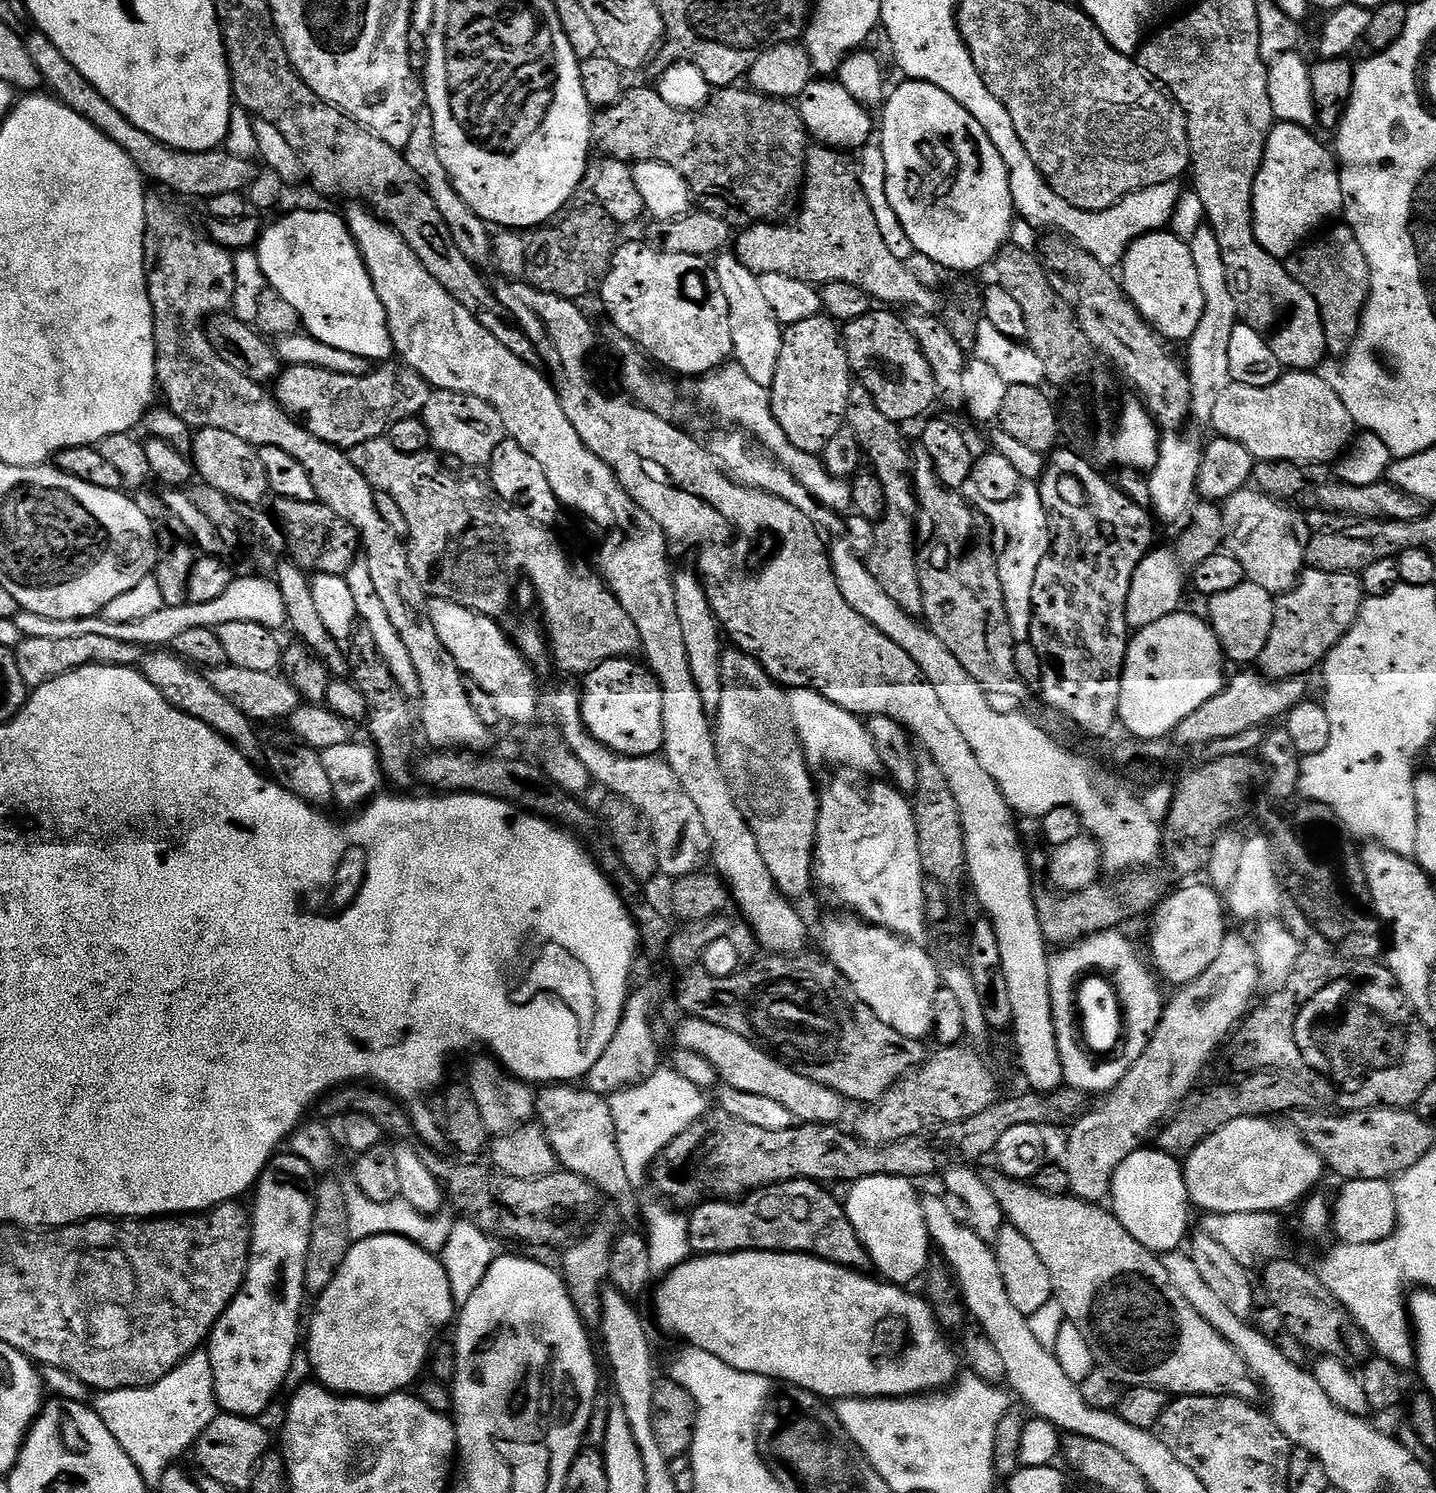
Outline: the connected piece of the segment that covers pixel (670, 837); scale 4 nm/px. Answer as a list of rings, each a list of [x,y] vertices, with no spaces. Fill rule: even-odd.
[[[564,692],[560,696],[560,732],[563,743],[567,744],[568,749],[587,766],[588,773],[591,774],[593,781],[608,791],[613,797],[630,802],[646,818],[646,822],[652,831],[652,837],[656,843],[656,853],[658,854],[658,866],[663,875],[669,878],[677,878],[692,875],[701,871],[702,866],[707,865],[710,860],[712,843],[706,834],[706,826],[702,823],[702,818],[698,815],[690,794],[686,794],[686,789],[682,782],[678,782],[678,774],[668,764],[667,759],[659,755],[654,756],[623,756],[606,746],[602,746],[586,730],[586,726],[580,717],[580,701],[577,693]]]

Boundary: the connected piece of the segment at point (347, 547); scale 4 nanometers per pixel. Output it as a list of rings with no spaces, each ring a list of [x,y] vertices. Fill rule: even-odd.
[[[279,499],[276,504],[274,514],[281,524],[282,534],[288,540],[289,559],[306,572],[344,576],[349,566],[355,563],[360,550],[359,536],[354,526],[319,501],[306,503]]]

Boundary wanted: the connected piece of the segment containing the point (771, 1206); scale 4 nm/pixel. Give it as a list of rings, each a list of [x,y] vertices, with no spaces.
[[[787,1180],[760,1188],[739,1200],[708,1200],[697,1204],[687,1213],[692,1251],[701,1256],[727,1252],[801,1252],[803,1256],[816,1256],[843,1268],[867,1269],[870,1264],[868,1252],[848,1221],[845,1205],[841,1201],[839,1204],[824,1188],[827,1187],[814,1180]]]

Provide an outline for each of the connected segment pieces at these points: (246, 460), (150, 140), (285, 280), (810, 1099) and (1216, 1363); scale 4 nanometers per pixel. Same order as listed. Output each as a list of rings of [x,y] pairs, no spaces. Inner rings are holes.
[[[213,428],[199,429],[192,436],[190,460],[194,465],[195,475],[203,483],[221,491],[233,502],[240,501],[260,506],[264,499],[269,499],[266,470],[262,470],[262,458],[259,451],[252,445],[242,442],[242,438],[237,438],[235,434]]]
[[[36,30],[33,33],[33,36],[29,35],[26,40],[28,53],[30,58],[34,58],[34,66],[38,66],[41,81],[52,87],[49,88],[51,95],[61,100],[69,113],[75,114],[84,123],[102,130],[105,141],[113,140],[125,152],[123,155],[132,160],[134,166],[138,166],[145,181],[152,183],[153,180],[154,183],[161,184],[162,187],[169,188],[180,196],[193,196],[200,202],[218,194],[244,192],[252,185],[252,179],[258,171],[253,161],[234,158],[234,154],[226,150],[187,152],[178,150],[166,142],[158,142],[158,138],[146,134],[146,130],[138,130],[138,126],[134,126],[130,118],[114,110],[114,106],[110,106],[110,102],[106,102],[106,98],[98,94],[94,85],[86,82],[86,78],[82,78],[82,74],[78,74],[78,70],[74,70],[74,66],[66,62],[66,54],[62,54],[62,50],[58,50],[58,46],[54,46],[44,32]]]
[[[288,212],[281,220],[274,221],[269,228],[267,225],[261,231],[260,239],[254,251],[260,260],[262,274],[264,275],[267,287],[278,290],[278,294],[282,294],[282,298],[286,298],[286,302],[290,302],[290,306],[294,306],[294,310],[298,310],[300,323],[307,335],[314,337],[318,342],[326,342],[326,346],[334,346],[334,350],[346,350],[346,354],[358,354],[363,360],[369,362],[388,362],[391,361],[388,359],[393,359],[394,349],[392,347],[392,335],[388,329],[388,315],[378,298],[378,290],[374,290],[374,282],[366,270],[362,254],[350,234],[348,225],[344,222],[343,215],[337,214],[335,216],[332,212]]]
[[[689,1016],[681,1019],[681,1024],[674,1028],[674,1044],[677,1049],[701,1055],[710,1062],[719,1079],[727,1087],[734,1090],[746,1090],[746,1094],[758,1094],[762,1098],[770,1098],[790,1110],[793,1121],[805,1124],[839,1125],[844,1116],[846,1101],[834,1090],[822,1086],[818,1082],[810,1082],[810,1078],[802,1078],[790,1066],[774,1059],[769,1052],[764,1052],[754,1042],[746,1042],[742,1034],[734,1034],[734,1030],[726,1030],[726,1026],[714,1026],[714,1022],[706,1022],[702,1018]]]
[[[1001,1175],[999,1179],[992,1180],[990,1185],[995,1198],[997,1198],[1001,1204],[1001,1209],[1004,1211],[1005,1221],[1011,1227],[1017,1228],[1021,1234],[1026,1234],[1026,1238],[1034,1246],[1034,1250],[1038,1250],[1038,1258],[1042,1258],[1046,1270],[1050,1270],[1052,1295],[1062,1306],[1065,1321],[1078,1328],[1082,1338],[1085,1339],[1086,1346],[1092,1351],[1092,1359],[1100,1368],[1104,1367],[1114,1379],[1121,1380],[1124,1386],[1162,1390],[1172,1398],[1178,1396],[1233,1396],[1249,1402],[1259,1401],[1259,1396],[1261,1399],[1261,1385],[1246,1366],[1244,1359],[1238,1354],[1238,1350],[1234,1350],[1234,1346],[1230,1346],[1230,1342],[1226,1342],[1226,1338],[1222,1338],[1222,1334],[1218,1334],[1218,1330],[1214,1330],[1214,1326],[1210,1326],[1210,1322],[1206,1322],[1206,1318],[1202,1318],[1202,1314],[1198,1314],[1198,1310],[1194,1310],[1194,1306],[1190,1306],[1190,1302],[1186,1302],[1186,1298],[1182,1298],[1178,1286],[1174,1286],[1174,1282],[1170,1282],[1170,1274],[1166,1274],[1163,1259],[1146,1246],[1142,1246],[1142,1242],[1138,1242],[1131,1236],[1122,1226],[1122,1222],[1118,1222],[1115,1212],[1100,1204],[1091,1204],[1089,1200],[1078,1200],[1071,1194],[1067,1196],[1042,1194],[1042,1190],[1033,1188],[1031,1183],[1011,1180],[1006,1175]]]

